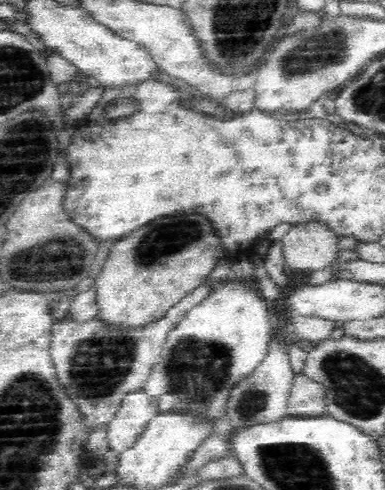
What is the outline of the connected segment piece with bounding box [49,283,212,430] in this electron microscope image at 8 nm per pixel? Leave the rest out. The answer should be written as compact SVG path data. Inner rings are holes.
M208 283L195 288L192 292L186 293L186 296L183 296L172 308L169 308L161 319L153 320L143 325L108 324L100 316L82 321L69 311L62 318L56 318L56 320L51 322L49 351L54 366L56 366L58 378L66 386L66 392L69 392L69 395L74 398L78 409L88 416L86 424L90 424L92 430L98 424L109 423L114 418L115 412L120 408L125 394L144 389L155 364L158 364L161 360L163 346L169 332L172 332L179 321L183 320L185 312L197 305L211 290L212 288Z

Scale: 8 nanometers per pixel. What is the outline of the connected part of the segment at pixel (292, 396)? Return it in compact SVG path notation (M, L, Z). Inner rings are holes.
M303 372L295 376L287 400L290 417L317 417L326 412L325 388Z

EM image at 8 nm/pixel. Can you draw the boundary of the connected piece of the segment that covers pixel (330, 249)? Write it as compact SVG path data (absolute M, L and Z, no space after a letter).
M326 221L297 222L281 239L288 271L296 274L325 270L337 259L338 235Z

